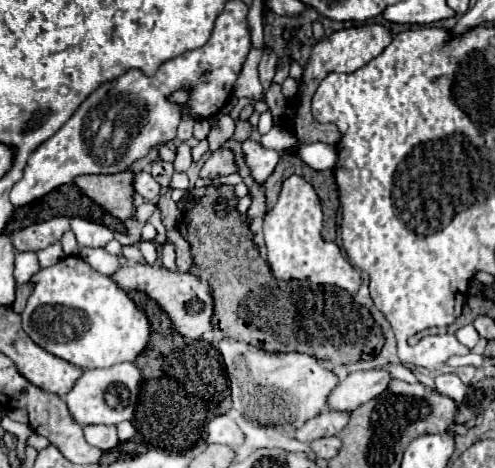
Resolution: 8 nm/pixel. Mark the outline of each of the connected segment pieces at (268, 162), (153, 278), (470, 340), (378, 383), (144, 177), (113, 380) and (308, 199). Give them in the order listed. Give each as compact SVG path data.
M247 138L243 140L243 152L247 158L247 164L251 168L251 174L257 182L263 182L271 170L275 168L275 160L277 160L277 152L275 150L263 150L255 140Z
M127 264L113 274L113 280L123 290L141 290L147 292L149 298L157 300L157 304L169 314L175 324L175 330L189 338L201 338L205 332L213 330L213 294L211 286L191 272L167 270L165 266L149 266L149 264Z
M471 324L459 328L459 330L457 330L457 338L459 338L459 342L461 342L463 346L467 346L469 350L479 342L479 334L477 334L477 330L475 330Z
M387 370L351 372L343 382L335 386L335 390L329 396L329 404L335 410L351 412L357 406L377 398L377 394L383 394L389 382L393 382L393 378Z
M137 172L133 186L135 186L135 192L147 200L155 200L161 192L161 186L155 182L155 178L149 172Z
M121 362L111 368L85 370L75 382L73 390L67 394L67 406L75 422L79 424L119 424L131 420L139 400L141 370L133 362Z
M289 176L287 182L283 182L283 190L279 194L277 206L271 212L267 212L263 218L267 262L269 266L273 264L273 274L281 280L307 278L313 284L339 286L355 294L359 290L361 276L347 262L347 258L341 254L335 242L333 244L323 242L321 226L323 226L323 212L313 186L305 182L301 176Z

